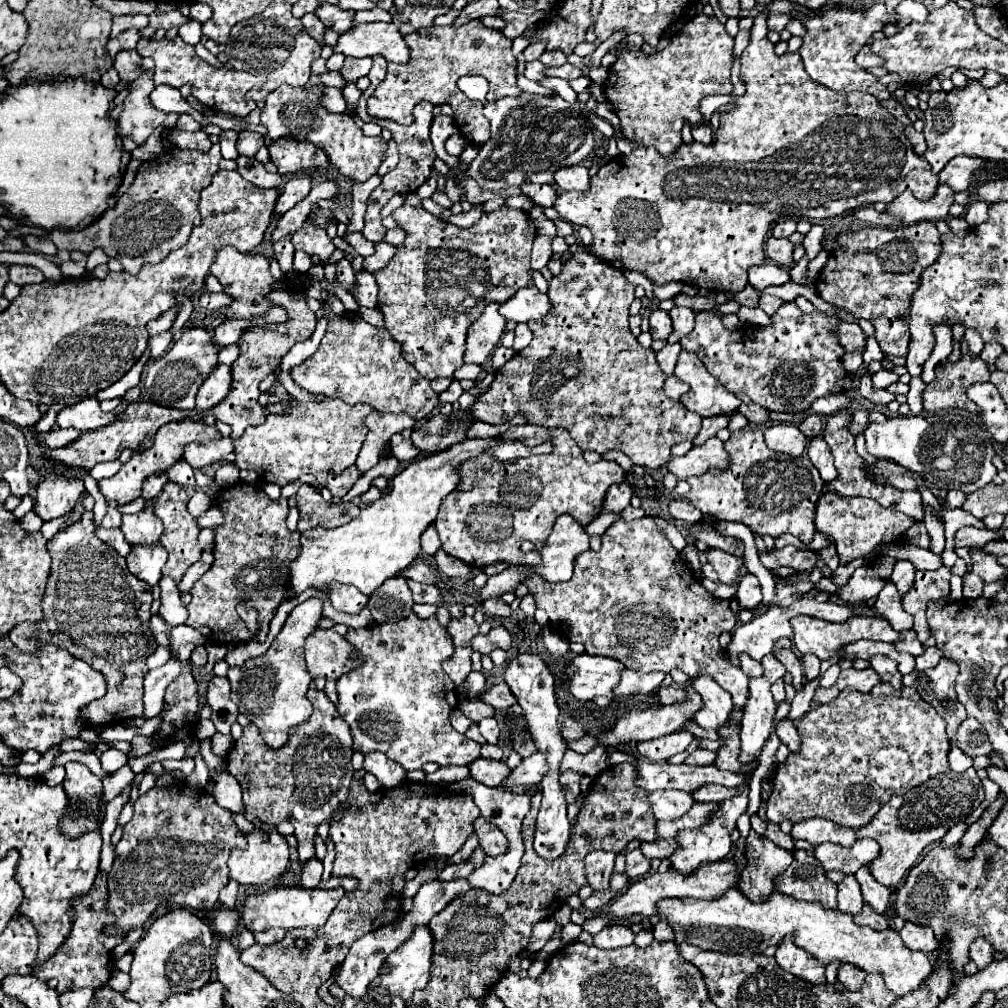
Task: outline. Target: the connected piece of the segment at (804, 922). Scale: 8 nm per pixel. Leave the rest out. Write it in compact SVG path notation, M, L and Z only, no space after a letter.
M736 888L728 890L728 894L724 894L718 900L660 900L656 908L658 918L674 930L676 946L688 942L702 950L714 950L732 956L754 956L762 954L762 950L766 950L768 946L780 944L784 936L792 936L796 946L816 956L824 964L848 962L858 966L866 974L882 974L886 986L896 996L904 996L916 990L916 986L920 986L920 982L924 982L924 978L932 974L932 962L928 954L914 952L908 946L904 946L898 932L890 928L884 932L876 932L866 926L856 926L850 914L824 910L818 906L818 902L800 902L780 892L772 894L768 902L754 904L748 902L744 894Z

